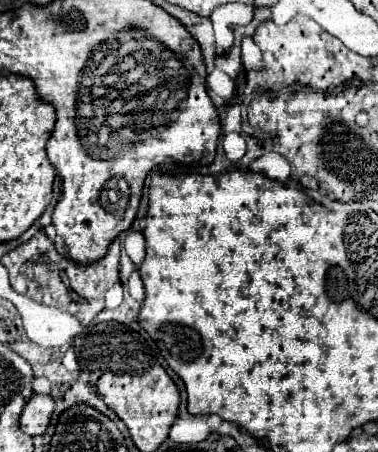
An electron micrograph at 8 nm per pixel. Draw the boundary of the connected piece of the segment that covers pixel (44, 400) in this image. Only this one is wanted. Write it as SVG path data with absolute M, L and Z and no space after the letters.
M36 394L26 404L20 416L20 428L30 436L44 434L50 424L52 412L54 412L54 398L48 394Z

